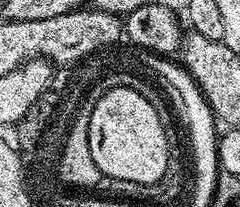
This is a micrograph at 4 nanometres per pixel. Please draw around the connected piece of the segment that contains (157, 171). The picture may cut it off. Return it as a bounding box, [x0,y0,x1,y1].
[89,87,169,184]

